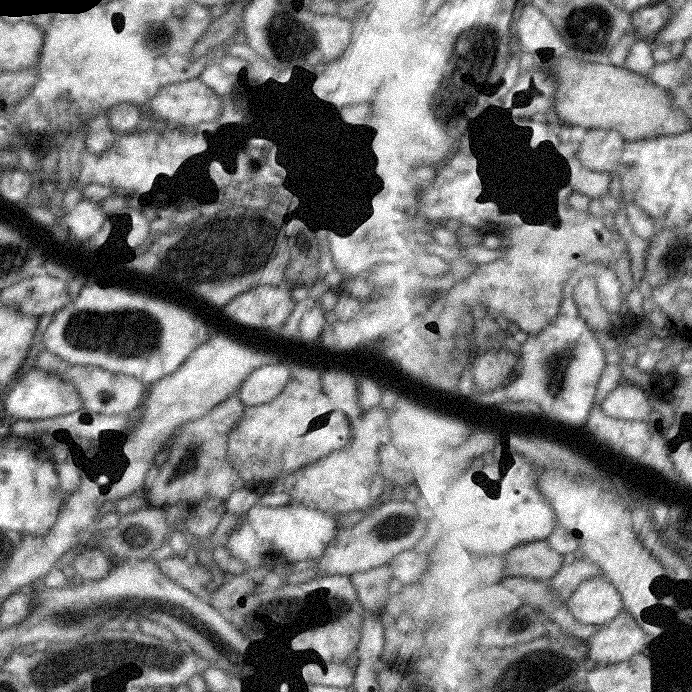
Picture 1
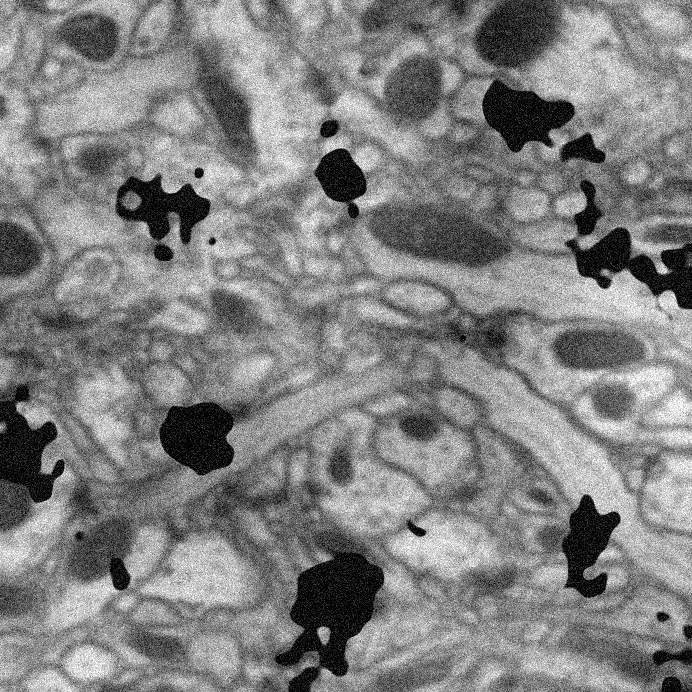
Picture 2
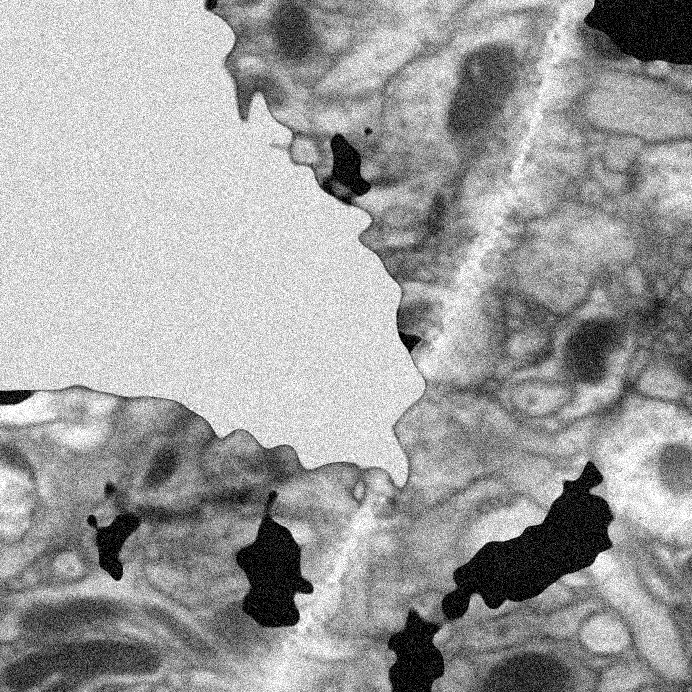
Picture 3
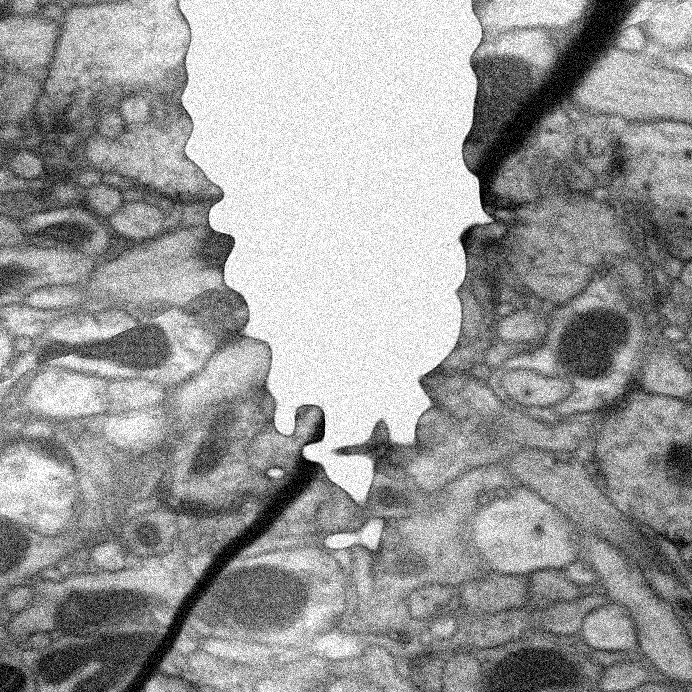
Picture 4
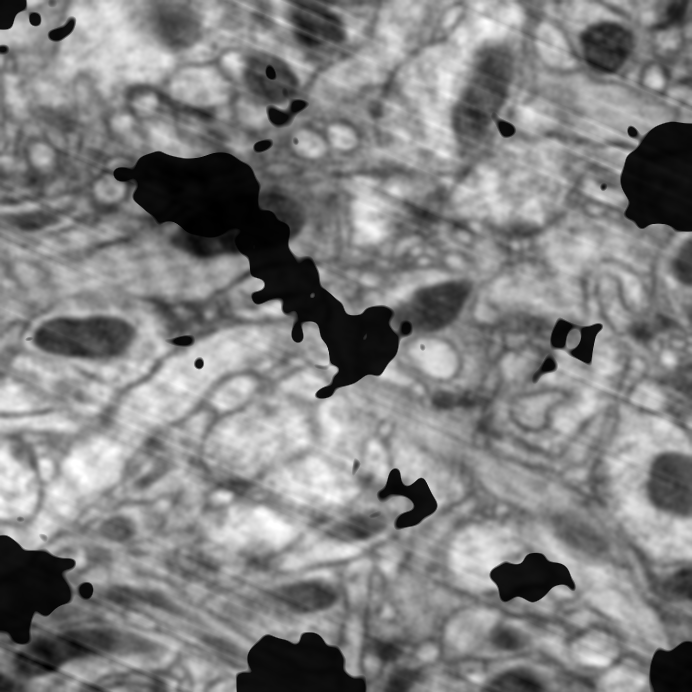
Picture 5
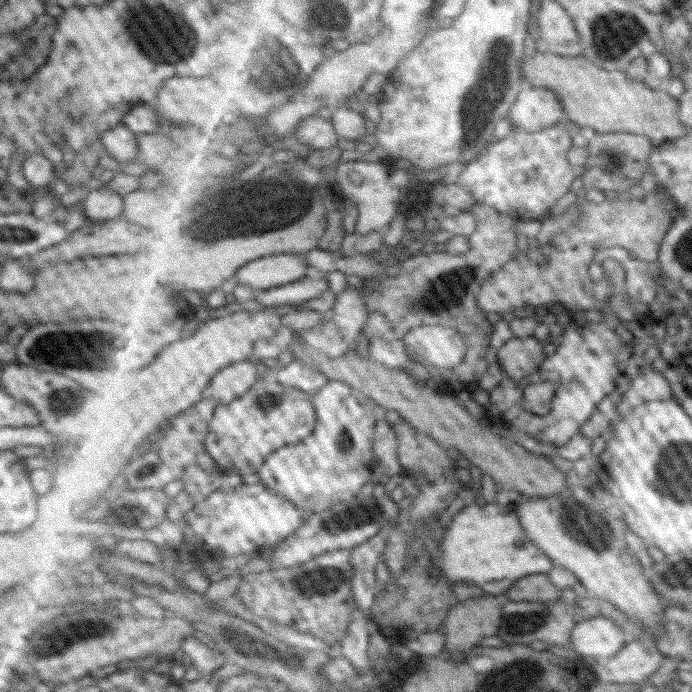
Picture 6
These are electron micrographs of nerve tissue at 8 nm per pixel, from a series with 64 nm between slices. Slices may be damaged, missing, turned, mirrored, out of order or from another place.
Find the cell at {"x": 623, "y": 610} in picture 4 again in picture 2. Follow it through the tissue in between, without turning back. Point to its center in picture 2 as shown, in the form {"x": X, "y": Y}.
{"x": 90, "y": 663}

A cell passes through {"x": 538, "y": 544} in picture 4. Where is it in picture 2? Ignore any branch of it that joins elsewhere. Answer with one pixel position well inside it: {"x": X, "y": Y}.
{"x": 206, "y": 571}

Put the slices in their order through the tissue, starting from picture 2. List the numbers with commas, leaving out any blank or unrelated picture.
2, 6, 5, 1, 3, 4

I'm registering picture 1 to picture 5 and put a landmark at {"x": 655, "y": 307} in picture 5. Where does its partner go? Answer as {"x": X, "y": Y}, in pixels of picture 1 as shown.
{"x": 632, "y": 307}

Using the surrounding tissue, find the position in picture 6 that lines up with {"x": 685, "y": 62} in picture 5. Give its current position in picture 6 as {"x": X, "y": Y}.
{"x": 691, "y": 49}

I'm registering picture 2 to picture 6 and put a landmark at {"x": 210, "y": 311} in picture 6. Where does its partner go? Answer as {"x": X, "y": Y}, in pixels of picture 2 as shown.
{"x": 474, "y": 336}

